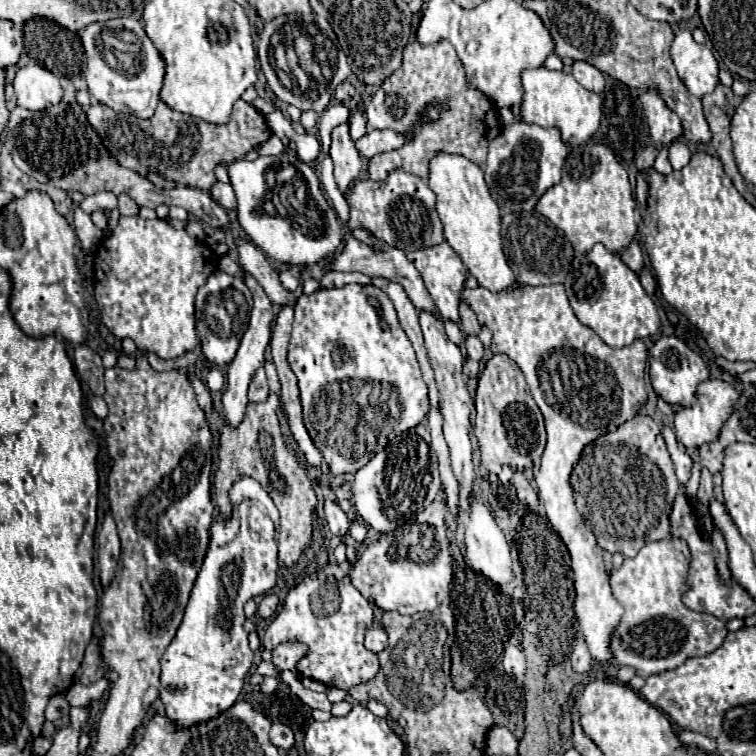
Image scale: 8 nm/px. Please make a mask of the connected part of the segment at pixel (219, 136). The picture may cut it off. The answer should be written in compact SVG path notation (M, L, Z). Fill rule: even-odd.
M237 100L233 106L233 114L229 124L217 126L203 122L199 118L181 114L171 110L167 104L159 102L155 116L151 120L141 120L133 114L113 112L109 106L95 104L87 110L87 120L101 136L105 148L123 164L135 172L157 170L161 176L181 182L191 188L199 188L209 192L211 186L217 182L215 166L217 164L231 164L253 148L259 148L263 142L269 140L271 132L265 122L265 116L249 102Z

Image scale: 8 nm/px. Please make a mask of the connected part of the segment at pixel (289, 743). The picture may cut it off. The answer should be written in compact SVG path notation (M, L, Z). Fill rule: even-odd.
M273 724L271 730L269 730L269 740L271 740L277 748L283 748L283 750L293 748L293 744L295 744L295 738L293 738L291 728L285 726L285 724Z

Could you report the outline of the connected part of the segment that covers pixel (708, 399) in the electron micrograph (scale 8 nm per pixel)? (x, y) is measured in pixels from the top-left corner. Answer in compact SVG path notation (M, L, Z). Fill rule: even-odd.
M711 378L711 380L701 382L697 386L697 392L695 392L695 406L685 406L685 408L679 408L675 412L673 430L675 430L677 442L681 446L685 446L689 452L693 452L695 448L699 448L705 442L715 442L717 436L719 436L719 430L721 430L723 422L729 418L737 398L739 398L737 390L723 380L713 380Z

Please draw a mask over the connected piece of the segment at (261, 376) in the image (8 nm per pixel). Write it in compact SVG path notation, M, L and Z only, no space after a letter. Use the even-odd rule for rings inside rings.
M259 368L249 384L249 402L263 402L269 394L269 386L267 386L267 378L265 378L265 370Z

